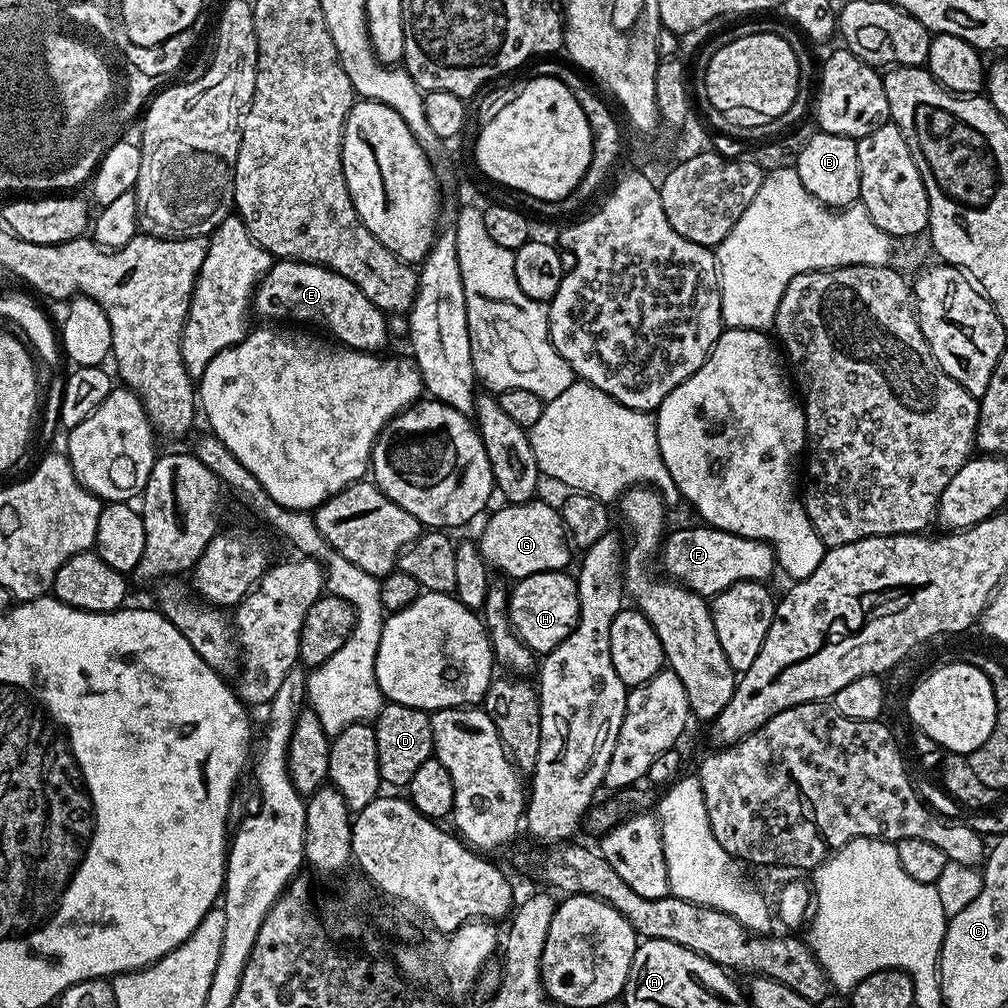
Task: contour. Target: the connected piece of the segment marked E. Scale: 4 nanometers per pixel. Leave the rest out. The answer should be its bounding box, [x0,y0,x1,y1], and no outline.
[254,259,390,352]

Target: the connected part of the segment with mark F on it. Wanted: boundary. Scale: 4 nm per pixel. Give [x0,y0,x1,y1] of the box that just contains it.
[658,526,777,598]

